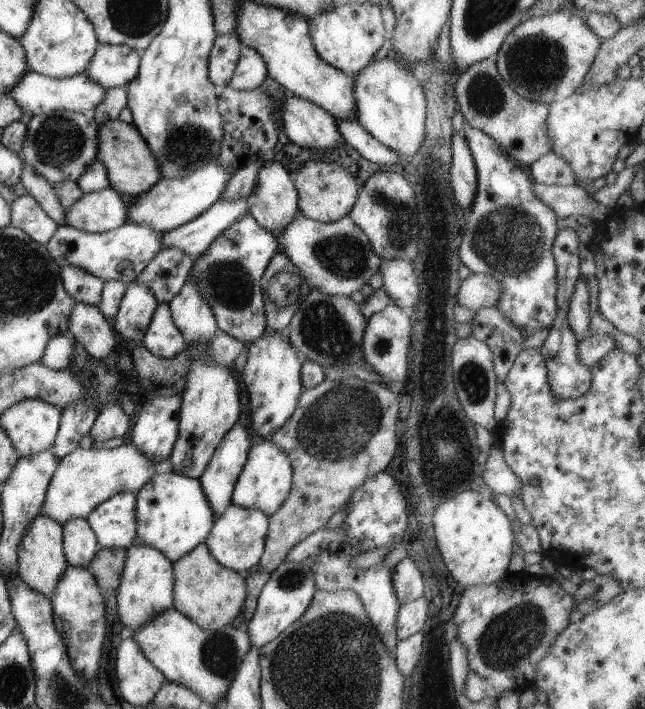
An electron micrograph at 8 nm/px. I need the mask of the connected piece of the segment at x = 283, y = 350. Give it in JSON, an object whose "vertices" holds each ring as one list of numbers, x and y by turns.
{"vertices":[[269,332,262,334,258,339,255,339,246,350,246,364,241,370,241,380,247,389,249,397,249,422,251,422,251,431,255,432,259,438,268,439,276,432,293,413,297,406,297,400,302,392,300,382,300,367,301,362,297,358,295,350,287,339,283,339,279,333]]}

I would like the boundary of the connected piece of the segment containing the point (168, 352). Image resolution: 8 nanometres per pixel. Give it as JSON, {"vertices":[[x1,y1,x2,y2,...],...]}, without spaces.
{"vertices":[[159,303,157,305,140,344,153,356,160,359,173,358,185,350,185,341,173,324,167,304]]}

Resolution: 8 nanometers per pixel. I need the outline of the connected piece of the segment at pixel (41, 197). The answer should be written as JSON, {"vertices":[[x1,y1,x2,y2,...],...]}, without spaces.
{"vertices":[[22,164,20,182,27,191,27,195,31,195,36,202,39,203,43,212,45,212,57,226,64,224,66,210,57,200,52,185,49,184,43,176,38,175,30,164]]}

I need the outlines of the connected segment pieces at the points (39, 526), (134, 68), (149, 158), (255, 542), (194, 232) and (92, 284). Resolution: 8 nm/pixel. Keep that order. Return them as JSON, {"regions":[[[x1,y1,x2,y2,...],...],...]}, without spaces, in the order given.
{"regions":[[[37,512,27,526,25,534,21,536,17,544,17,569,19,578,33,590,41,592,47,598,53,594,53,588,57,586,57,580,61,578,61,572,65,572,67,562,62,548,62,528,59,522,55,522,49,516,43,516]],[[97,45,85,76,104,89,123,87,138,71,141,53,125,45]],[[118,118,104,120,98,126,97,140,95,160,105,167,110,187,120,195,130,199,145,192,161,177,155,157,139,131,132,124,121,122]],[[229,504,221,516,217,517,204,544,209,550,210,556,221,566,240,573,251,571,259,562,264,552,265,536,269,526,269,516,265,516,261,510,241,508,235,504]],[[246,198,217,199,193,220,162,233,161,249,177,249,195,258,224,228,245,213,248,213]],[[67,265,60,268,60,277,65,292,75,303,98,306,102,297,104,281,85,269]]]}

